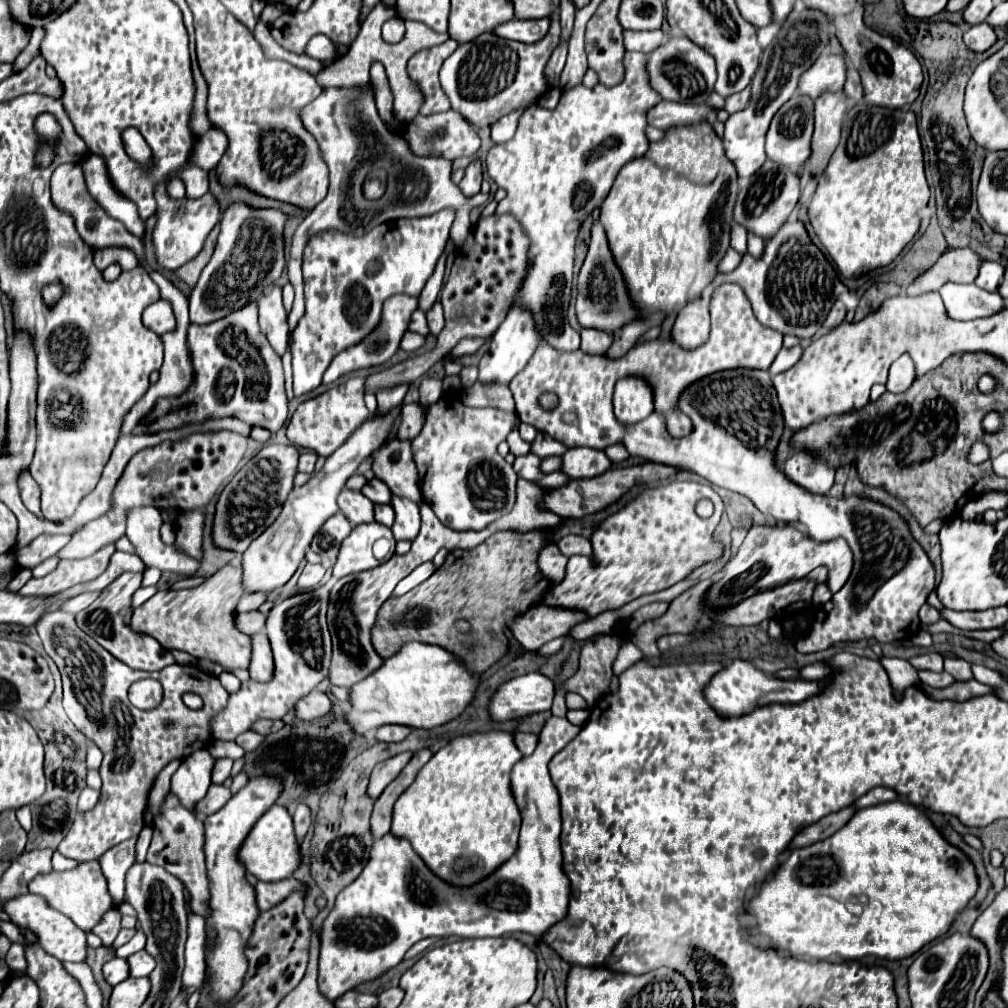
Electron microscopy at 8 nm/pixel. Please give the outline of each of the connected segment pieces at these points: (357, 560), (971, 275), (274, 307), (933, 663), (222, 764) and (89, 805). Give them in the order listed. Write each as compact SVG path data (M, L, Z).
M367 523L367 525L357 525L349 537L341 543L339 555L337 555L337 563L333 567L333 577L345 577L349 573L361 573L367 569L373 569L377 565L381 565L381 561L377 561L373 557L373 543L381 537L387 537L389 541L393 541L393 533L389 527L383 527L381 523Z
M969 247L947 251L933 269L929 269L927 273L923 273L919 279L911 283L911 287L907 289L907 295L937 291L937 285L943 285L947 281L973 283L977 279L977 267L981 267L981 263L983 263L983 257Z
M273 287L269 289L259 301L259 325L261 331L265 333L265 337L269 339L271 347L283 355L285 347L287 347L287 311L283 309L283 301L281 301L281 287Z
M925 653L911 657L909 663L917 670L929 670L940 673L944 670L944 658L939 653Z
M217 759L213 767L213 783L221 785L231 775L231 767L233 767L233 759Z
M85 787L81 797L79 797L79 811L89 811L95 807L99 799L99 789L91 789L91 787Z

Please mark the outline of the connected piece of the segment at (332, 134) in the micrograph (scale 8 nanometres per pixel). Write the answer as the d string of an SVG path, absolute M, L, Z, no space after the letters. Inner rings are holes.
M331 87L323 89L323 93L311 101L307 107L299 111L303 127L313 135L319 145L321 157L329 167L329 193L327 197L303 219L297 227L291 253L287 261L289 281L295 287L295 303L289 313L289 323L297 323L305 313L303 301L303 275L301 275L301 255L307 239L325 229L337 229L347 235L361 237L371 231L377 223L385 223L401 217L425 217L433 215L445 207L453 207L457 211L457 219L451 227L451 239L459 247L465 241L465 235L471 229L469 211L489 197L479 193L475 197L465 197L461 189L451 181L451 161L437 157L415 157L405 139L401 135L393 135L387 131L375 109L373 93L361 95L359 87ZM377 169L387 171L387 193L379 201L367 201L361 195L361 183L365 177L377 173Z

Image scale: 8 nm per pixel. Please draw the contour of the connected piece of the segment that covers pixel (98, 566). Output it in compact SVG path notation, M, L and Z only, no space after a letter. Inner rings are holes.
M109 543L105 547L101 547L95 555L85 557L85 559L63 559L55 571L51 571L49 575L41 577L41 579L29 579L23 587L21 587L21 595L25 597L51 597L57 595L65 589L71 589L73 585L79 583L87 583L97 579L109 565L109 557L115 553L115 545Z

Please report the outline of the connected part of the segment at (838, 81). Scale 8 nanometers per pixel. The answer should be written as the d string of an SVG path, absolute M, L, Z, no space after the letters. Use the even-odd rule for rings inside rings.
M825 55L801 75L799 93L817 97L821 91L837 91L847 79L847 59L843 55Z

